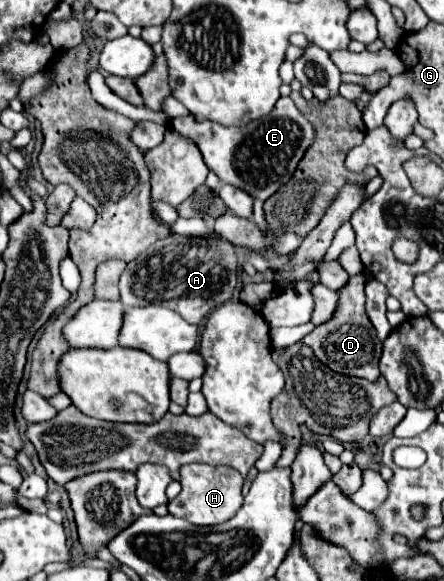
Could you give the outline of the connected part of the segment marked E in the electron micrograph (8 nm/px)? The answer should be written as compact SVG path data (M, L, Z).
M280 98L268 116L262 116L244 128L228 128L210 120L196 122L194 114L172 118L170 126L200 148L206 166L220 178L220 182L238 186L260 202L266 202L280 186L288 182L306 148L314 142L310 122L300 114L290 98Z

